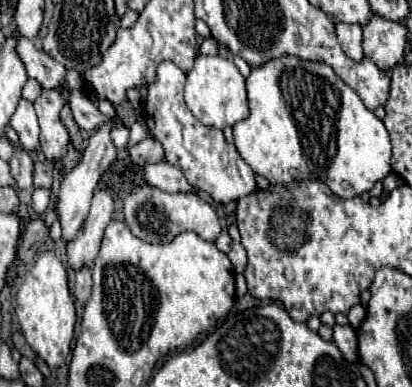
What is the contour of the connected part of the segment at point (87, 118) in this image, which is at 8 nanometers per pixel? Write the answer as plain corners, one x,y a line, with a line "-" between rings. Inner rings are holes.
74,90
68,100
72,106
72,114
74,114
76,124
86,132
94,132
96,128
100,128
100,124
106,124
108,120
112,120
112,116
104,116
96,108
96,104
88,96
84,96
80,90

